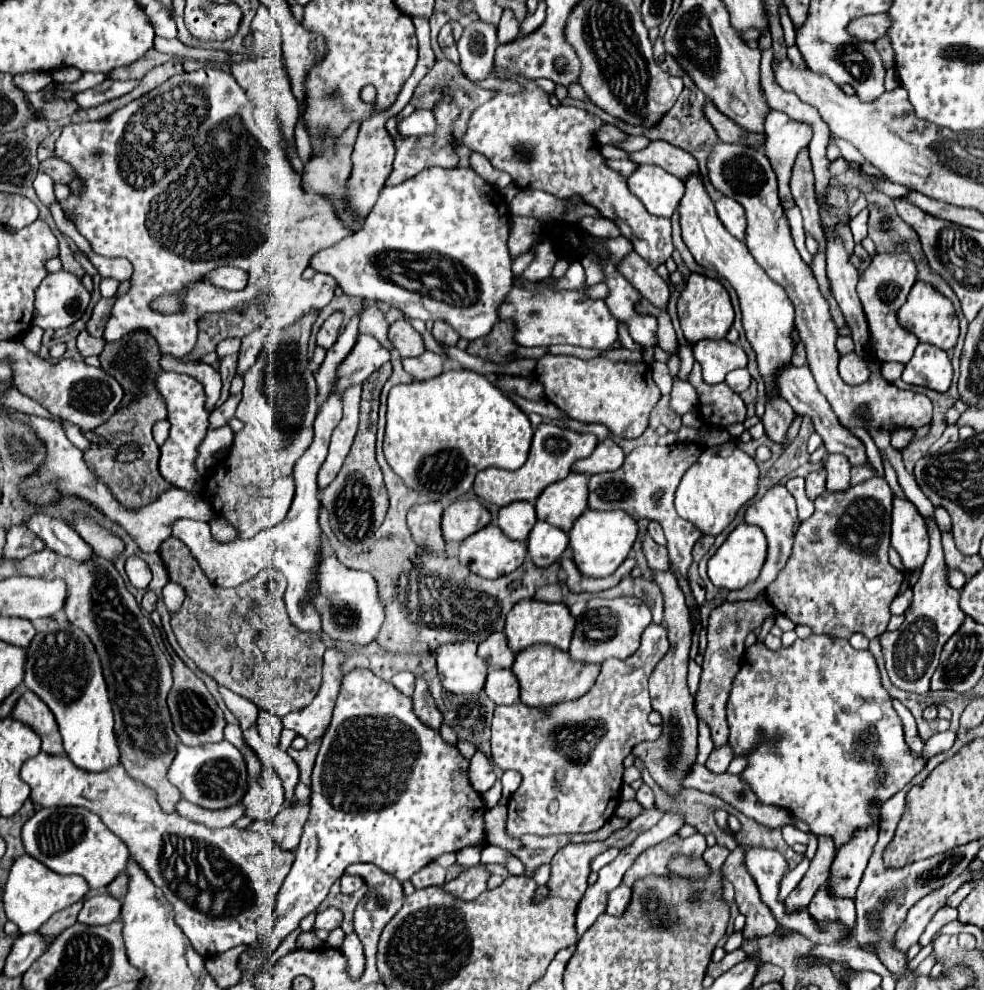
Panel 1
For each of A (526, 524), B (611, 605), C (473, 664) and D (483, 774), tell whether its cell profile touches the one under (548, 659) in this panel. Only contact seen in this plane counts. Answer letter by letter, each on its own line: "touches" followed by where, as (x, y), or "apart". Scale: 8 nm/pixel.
A: apart
B: touches (581, 660)
C: apart
D: apart

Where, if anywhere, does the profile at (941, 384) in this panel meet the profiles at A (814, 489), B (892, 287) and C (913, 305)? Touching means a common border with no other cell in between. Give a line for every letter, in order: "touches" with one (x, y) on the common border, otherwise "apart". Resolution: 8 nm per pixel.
A: apart
B: touches (913, 354)
C: touches (934, 346)

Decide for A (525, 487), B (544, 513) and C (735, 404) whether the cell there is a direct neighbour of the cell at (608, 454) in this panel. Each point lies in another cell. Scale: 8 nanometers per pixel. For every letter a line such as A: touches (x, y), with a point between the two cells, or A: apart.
A: touches (585, 456)
B: touches (581, 473)
C: apart

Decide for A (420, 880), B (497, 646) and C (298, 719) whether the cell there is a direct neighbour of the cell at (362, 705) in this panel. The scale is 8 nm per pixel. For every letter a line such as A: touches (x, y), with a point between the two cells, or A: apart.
A: touches (420, 869)
B: apart
C: touches (334, 707)

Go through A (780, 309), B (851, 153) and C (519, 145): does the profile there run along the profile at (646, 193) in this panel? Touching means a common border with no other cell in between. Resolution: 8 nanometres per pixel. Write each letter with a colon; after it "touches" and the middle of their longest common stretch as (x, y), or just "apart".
A: touches (681, 196)
B: apart
C: touches (641, 202)

